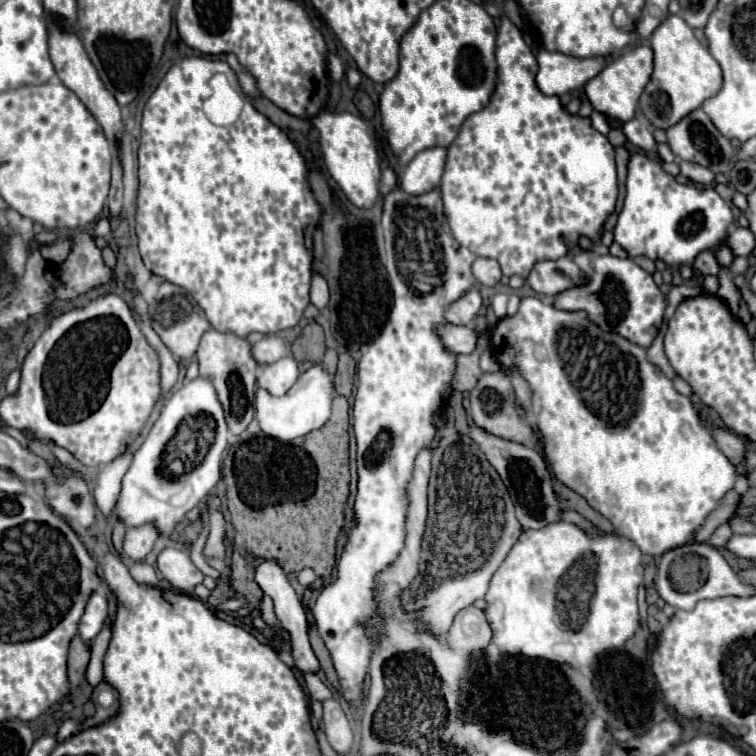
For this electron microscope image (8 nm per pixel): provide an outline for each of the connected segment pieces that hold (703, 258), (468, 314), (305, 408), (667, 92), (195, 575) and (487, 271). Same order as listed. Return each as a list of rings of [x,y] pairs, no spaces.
[[[704,250],[698,254],[696,262],[694,262],[694,278],[702,278],[702,276],[710,276],[710,274],[718,274],[720,272],[720,264],[714,258],[714,254],[710,250]]]
[[[468,290],[462,298],[448,304],[444,312],[444,320],[450,324],[472,324],[478,310],[482,308],[482,298],[478,290]]]
[[[316,364],[310,370],[306,370],[304,374],[300,374],[300,378],[294,382],[294,386],[280,398],[270,396],[266,390],[258,388],[256,400],[254,400],[254,410],[256,410],[256,420],[260,424],[260,430],[266,436],[276,438],[280,442],[290,442],[294,438],[306,436],[308,432],[324,426],[330,418],[332,378],[326,374],[326,370],[320,364]]]
[[[668,16],[654,30],[650,46],[654,50],[654,72],[640,96],[638,110],[644,114],[650,128],[668,130],[722,88],[722,68],[680,16]]]
[[[164,548],[158,554],[158,568],[174,588],[186,594],[190,594],[204,580],[204,574],[192,564],[188,552],[178,548]]]
[[[476,258],[472,264],[472,274],[478,280],[478,284],[494,286],[502,278],[500,265],[490,258]]]

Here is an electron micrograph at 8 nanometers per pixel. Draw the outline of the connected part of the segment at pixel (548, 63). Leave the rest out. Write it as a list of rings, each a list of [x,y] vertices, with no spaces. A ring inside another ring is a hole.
[[[540,52],[538,54],[540,70],[536,76],[536,84],[544,94],[560,96],[564,92],[582,88],[608,64],[608,60],[610,58],[606,56],[576,58],[560,52]]]

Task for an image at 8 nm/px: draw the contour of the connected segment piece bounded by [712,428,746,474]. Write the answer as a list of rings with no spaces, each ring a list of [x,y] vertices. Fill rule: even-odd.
[[[712,428],[712,436],[714,436],[718,448],[734,462],[738,474],[742,474],[742,472],[744,472],[742,458],[744,458],[746,446],[744,446],[744,442],[738,438],[738,434],[734,434],[734,432],[728,430],[728,428]]]

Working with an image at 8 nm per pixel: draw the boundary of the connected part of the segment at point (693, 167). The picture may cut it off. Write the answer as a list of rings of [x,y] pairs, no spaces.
[[[680,162],[680,174],[692,180],[694,184],[704,184],[704,186],[708,186],[714,180],[714,174],[708,168],[702,168],[700,164],[694,162]]]

